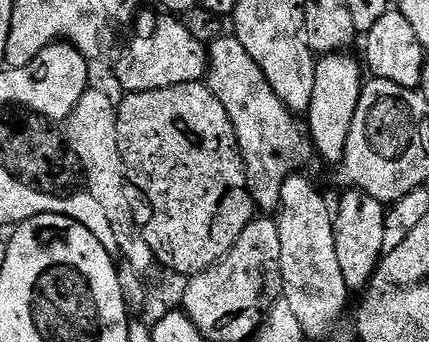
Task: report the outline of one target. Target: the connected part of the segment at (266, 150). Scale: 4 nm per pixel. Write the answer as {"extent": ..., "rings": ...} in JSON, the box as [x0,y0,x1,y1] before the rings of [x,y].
{"extent":[205,34,313,214],"rings":[[[234,34],[220,35],[218,39],[210,42],[205,83],[217,98],[217,102],[225,106],[229,114],[229,122],[233,122],[233,130],[237,134],[239,143],[239,153],[243,156],[243,165],[247,175],[247,189],[256,209],[263,214],[274,213],[280,205],[281,186],[289,176],[294,176],[303,170],[303,167],[310,162],[311,156],[313,160],[313,145],[308,129],[301,123],[300,117],[290,112],[281,102],[281,98],[273,94],[267,79],[261,74],[261,68],[257,66],[257,62],[253,62],[253,58],[249,58],[249,50],[241,46],[241,42]]]}

